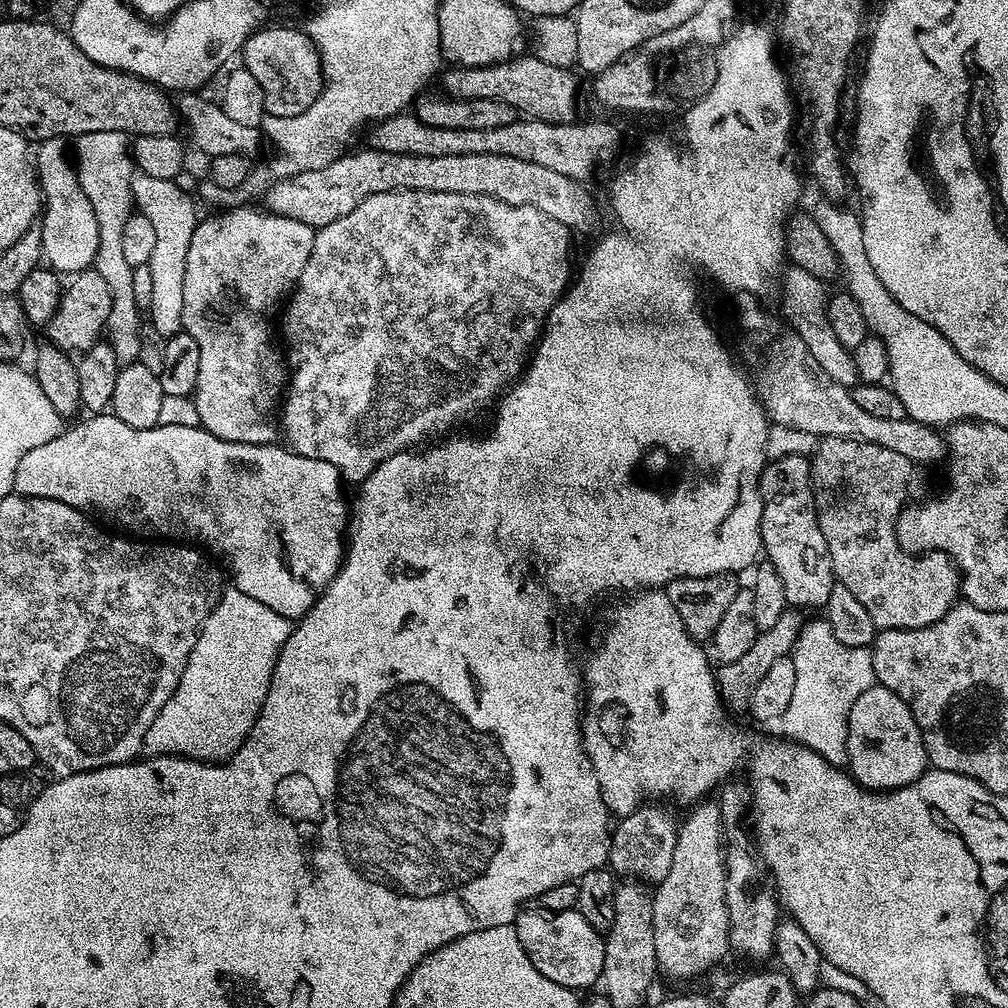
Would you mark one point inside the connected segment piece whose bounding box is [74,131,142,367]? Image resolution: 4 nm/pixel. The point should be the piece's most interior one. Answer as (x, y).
(105, 165)

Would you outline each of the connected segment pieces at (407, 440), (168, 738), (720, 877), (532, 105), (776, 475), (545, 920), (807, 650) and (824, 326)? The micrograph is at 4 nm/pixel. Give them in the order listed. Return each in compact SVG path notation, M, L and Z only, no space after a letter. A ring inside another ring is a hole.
M374 194L366 198L366 202L354 206L354 210L346 214L346 218L338 218L338 222L330 222L315 229L315 234L310 258L296 287L290 293L288 309L286 304L282 312L284 336L288 339L286 364L290 369L286 395L282 400L282 432L283 435L284 432L288 435L287 443L301 456L330 462L340 469L341 477L348 479L349 476L350 479L356 480L355 482L363 481L364 477L373 472L386 458L413 446L423 445L427 436L432 436L435 432L444 432L447 428L454 427L459 420L464 420L483 408L491 409L497 397L521 379L526 368L526 354L535 349L552 308L568 291L574 276L574 268L572 272L572 264L568 261L568 243L571 242L573 233L566 225L542 214L542 210L534 206L516 206L478 194Z
M235 586L225 587L198 634L198 642L194 642L194 650L186 662L174 694L166 702L166 706L162 706L158 718L154 718L150 730L146 730L143 751L148 756L185 756L187 760L205 762L230 759L243 746L245 738L256 725L264 699L270 690L278 654L290 638L293 627L293 621L289 617L274 614L270 606L254 602L254 598L242 594L242 590Z
M700 802L678 824L674 862L666 878L655 885L654 954L659 971L676 980L700 976L711 964L729 955L728 908L724 897L724 848L719 803Z
M534 54L521 55L503 64L478 66L477 68L449 67L444 76L443 91L454 100L470 100L472 98L498 98L510 106L514 106L517 113L534 120L544 120L547 124L568 124L575 121L576 102L578 100L578 84L571 69L550 66L550 62L542 62Z
M780 456L777 460L769 459L760 471L760 497L762 498L762 522L760 523L760 542L767 563L778 570L778 578L782 578L782 587L786 590L789 605L796 610L804 608L823 609L830 598L830 590L838 582L832 573L830 550L826 546L826 538L822 538L822 530L818 526L816 513L816 493L812 491L812 465L809 457Z
M543 908L521 909L513 921L518 940L540 974L572 991L580 992L603 977L605 964L604 936L594 930L576 909L550 912Z
M819 619L805 623L796 639L796 647L791 653L796 670L794 696L778 727L787 739L814 750L827 764L844 766L848 762L850 710L854 710L854 702L876 684L874 662L868 648L844 646L834 638L828 619Z
M788 266L783 269L784 276L784 316L789 320L791 331L806 342L814 362L834 378L843 388L851 389L857 383L856 363L852 352L838 342L834 329L830 326L830 318L826 318L828 309L829 289L826 290L825 281L814 278L814 274L806 274L806 270L795 266Z

